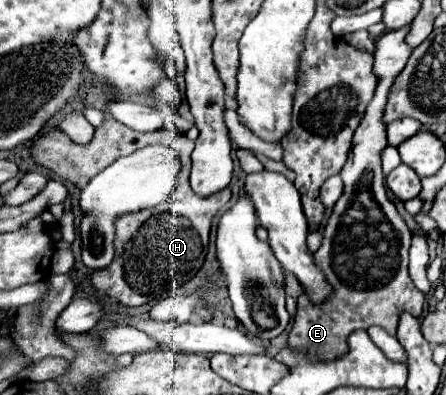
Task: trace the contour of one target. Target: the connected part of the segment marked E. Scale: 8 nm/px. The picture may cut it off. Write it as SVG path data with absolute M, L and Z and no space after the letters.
M409 27L387 31L375 41L375 75L379 77L379 85L361 125L355 131L349 159L341 169L345 189L331 211L331 217L323 229L323 243L315 253L315 259L335 293L321 305L313 305L307 295L297 299L297 315L289 333L289 347L305 351L307 357L315 361L333 361L343 357L348 352L346 339L357 329L379 325L389 335L395 335L399 315L403 311L417 319L423 313L425 295L413 285L407 271L411 231L399 217L395 205L389 201L381 173L381 153L387 147L381 117L389 87L411 55L409 45L405 43L407 31Z

